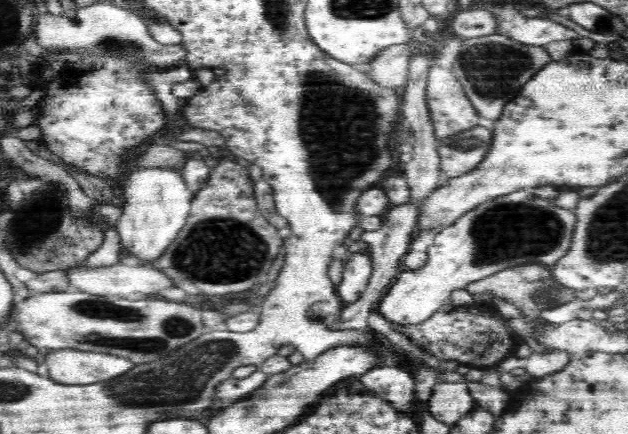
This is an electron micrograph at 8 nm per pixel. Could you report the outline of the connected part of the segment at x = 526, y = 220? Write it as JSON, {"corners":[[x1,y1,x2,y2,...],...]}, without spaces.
{"corners":[[519,189,485,201,475,209,463,213,450,227,440,230,427,249,427,263,419,270,402,272,385,291,376,309,390,325,421,325,431,315,443,309,443,303,451,297,455,289,466,288,474,281,515,265,539,263,554,266,569,251,576,223,577,216,572,210,555,204,551,199,535,196,533,189]]}

